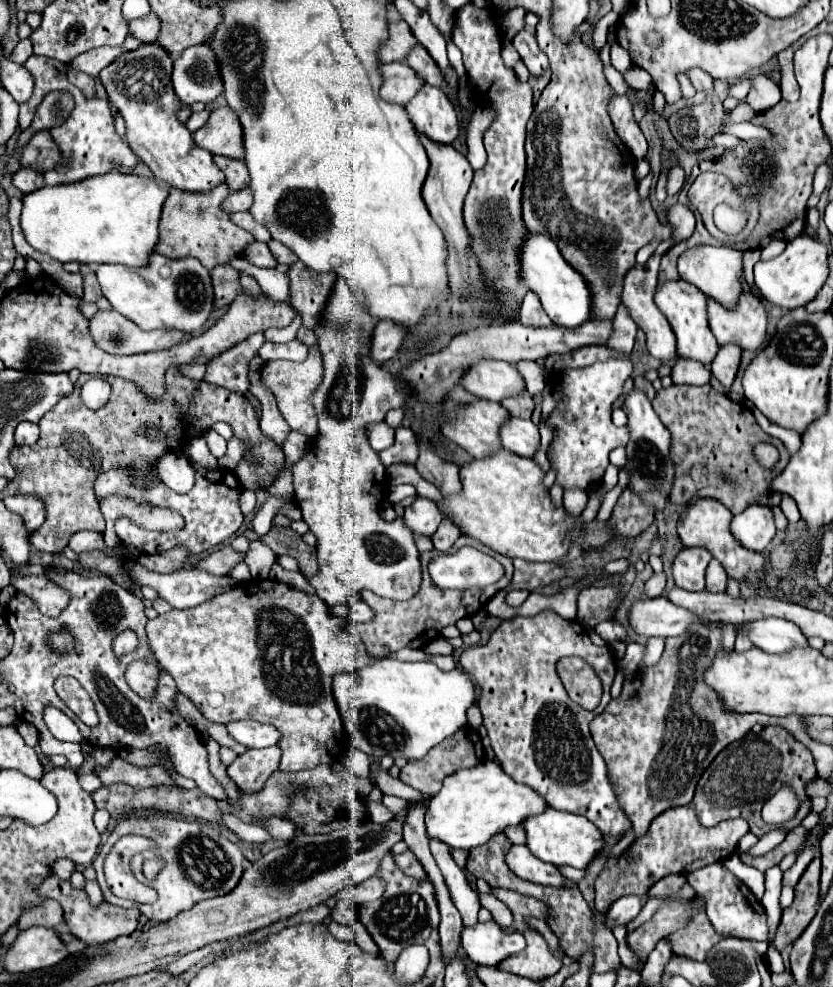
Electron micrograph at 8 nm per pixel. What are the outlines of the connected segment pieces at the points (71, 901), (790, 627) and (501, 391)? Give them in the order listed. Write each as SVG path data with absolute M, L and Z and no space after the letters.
M55 875L49 877L41 887L39 887L41 895L45 897L51 897L55 901L59 901L59 905L63 907L63 913L65 913L65 923L69 925L71 933L81 939L83 943L87 945L93 945L93 943L107 943L107 941L113 941L121 935L131 935L137 925L139 925L139 917L141 917L141 911L135 909L121 909L121 907L115 907L111 903L101 903L99 909L91 909L89 905L89 899L87 899L87 893L85 891L77 891L71 887L69 881L61 881L57 879Z
M759 619L749 623L749 639L767 653L785 653L793 647L807 647L807 637L795 623L785 619Z
M479 361L463 375L459 385L481 399L493 399L495 403L525 391L525 381L515 365L505 361Z

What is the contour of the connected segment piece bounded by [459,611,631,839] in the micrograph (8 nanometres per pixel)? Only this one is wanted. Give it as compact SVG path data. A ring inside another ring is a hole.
M541 611L535 617L515 617L511 623L503 621L493 633L487 645L469 647L461 653L459 659L465 673L477 681L481 689L479 697L479 709L483 713L483 725L487 729L487 735L491 739L491 747L507 775L511 775L515 781L525 783L539 791L539 795L549 797L549 807L557 811L577 813L585 815L603 835L611 835L621 839L625 831L631 827L627 815L621 811L617 795L607 779L607 767L601 759L595 743L591 741L589 723L595 719L611 701L609 689L615 679L615 657L609 647L597 647L591 643L587 631L577 621L565 621L555 611ZM561 657L581 657L585 659L593 671L603 679L603 699L597 709L585 711L579 709L577 703L573 703L567 695L567 691L561 685L561 679L557 675L557 661Z

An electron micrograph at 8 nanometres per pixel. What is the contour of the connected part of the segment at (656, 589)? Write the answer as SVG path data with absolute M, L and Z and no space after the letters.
M661 571L661 573L655 573L655 575L645 583L645 593L647 593L647 597L659 597L659 595L665 591L665 581L667 581L667 577L665 577L663 571Z

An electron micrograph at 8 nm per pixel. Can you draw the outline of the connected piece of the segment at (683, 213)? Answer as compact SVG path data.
M675 203L675 205L667 207L665 217L667 217L667 223L671 225L675 243L681 243L681 241L685 241L685 239L689 239L693 235L693 231L695 231L695 215L691 213L689 207L685 207L681 203Z

